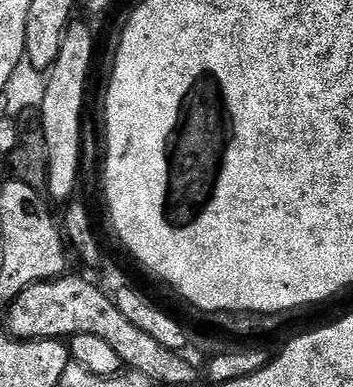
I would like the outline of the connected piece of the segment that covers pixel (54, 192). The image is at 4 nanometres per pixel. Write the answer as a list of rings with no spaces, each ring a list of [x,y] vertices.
[[[79,19],[73,20],[64,30],[56,61],[46,73],[45,98],[40,103],[38,114],[40,129],[44,132],[42,149],[48,163],[46,193],[53,202],[71,201],[76,193],[76,184],[80,181],[80,116],[84,113],[84,92],[88,89],[92,52],[95,49],[96,41],[91,31]]]

